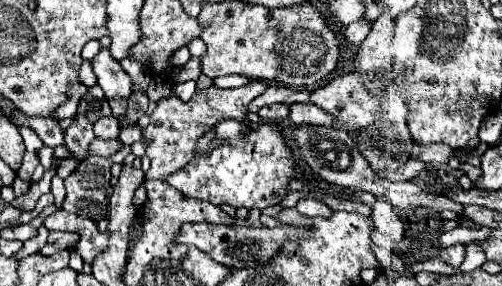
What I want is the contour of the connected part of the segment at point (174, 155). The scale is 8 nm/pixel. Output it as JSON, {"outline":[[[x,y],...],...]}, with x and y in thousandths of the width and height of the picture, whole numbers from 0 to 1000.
{"outline":[[[500,276],[492,297],[472,311],[436,311],[424,297],[408,318],[392,318],[376,353],[361,353],[349,325],[341,325],[333,346],[313,353],[309,388],[297,402],[297,437],[281,451],[285,486],[293,486],[289,542],[301,556],[301,584],[289,605],[289,626],[325,626],[337,598],[353,598],[373,563],[388,556],[396,535],[392,493],[432,430],[448,416],[468,416],[484,437],[496,437],[492,367],[528,318],[528,297],[528,283]]]}

